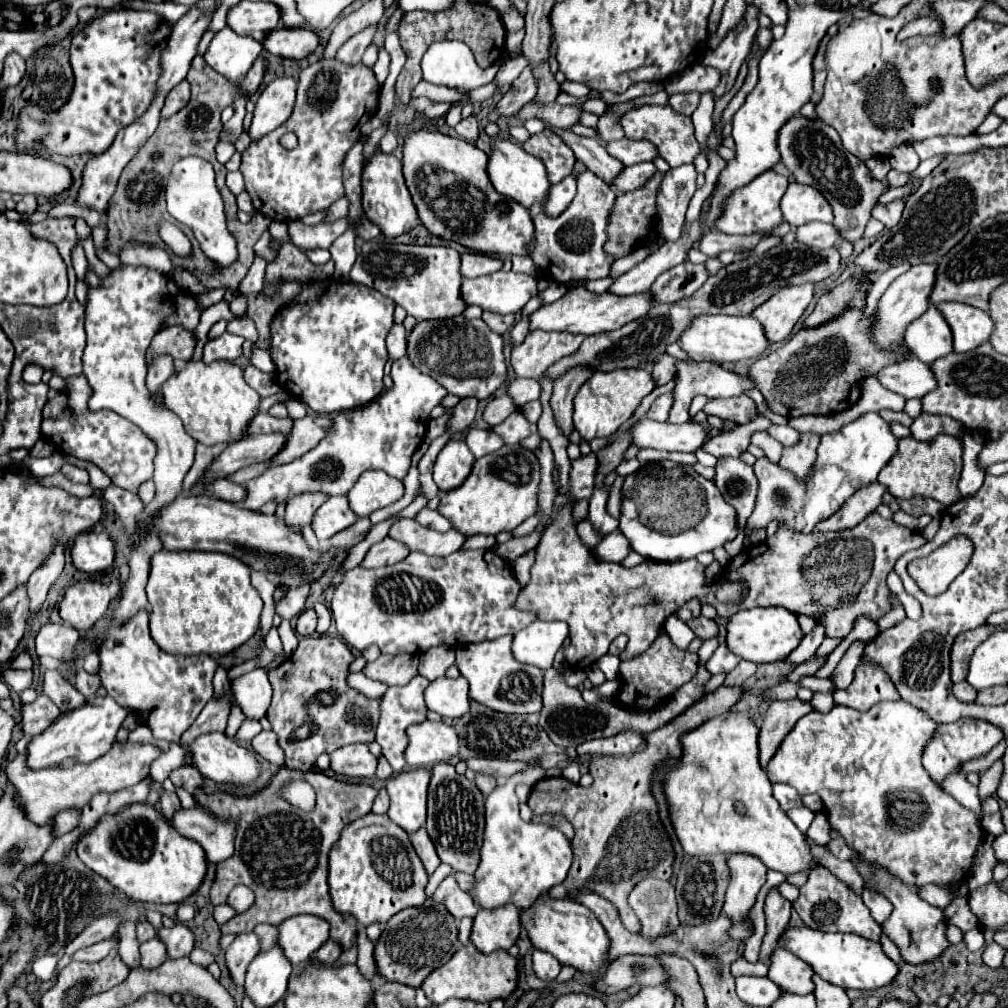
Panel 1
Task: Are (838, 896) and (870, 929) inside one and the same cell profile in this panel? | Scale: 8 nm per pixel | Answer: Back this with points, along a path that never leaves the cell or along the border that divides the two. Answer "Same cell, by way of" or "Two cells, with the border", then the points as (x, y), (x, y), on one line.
Same cell, by way of (848, 917)

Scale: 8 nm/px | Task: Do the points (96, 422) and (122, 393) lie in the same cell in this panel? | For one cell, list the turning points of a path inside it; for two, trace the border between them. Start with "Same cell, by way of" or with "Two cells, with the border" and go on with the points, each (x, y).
Two cells, with the border (85, 376), (92, 389), (92, 395), (88, 402), (89, 411), (93, 413), (102, 410), (115, 411), (115, 413), (126, 417), (143, 430)

